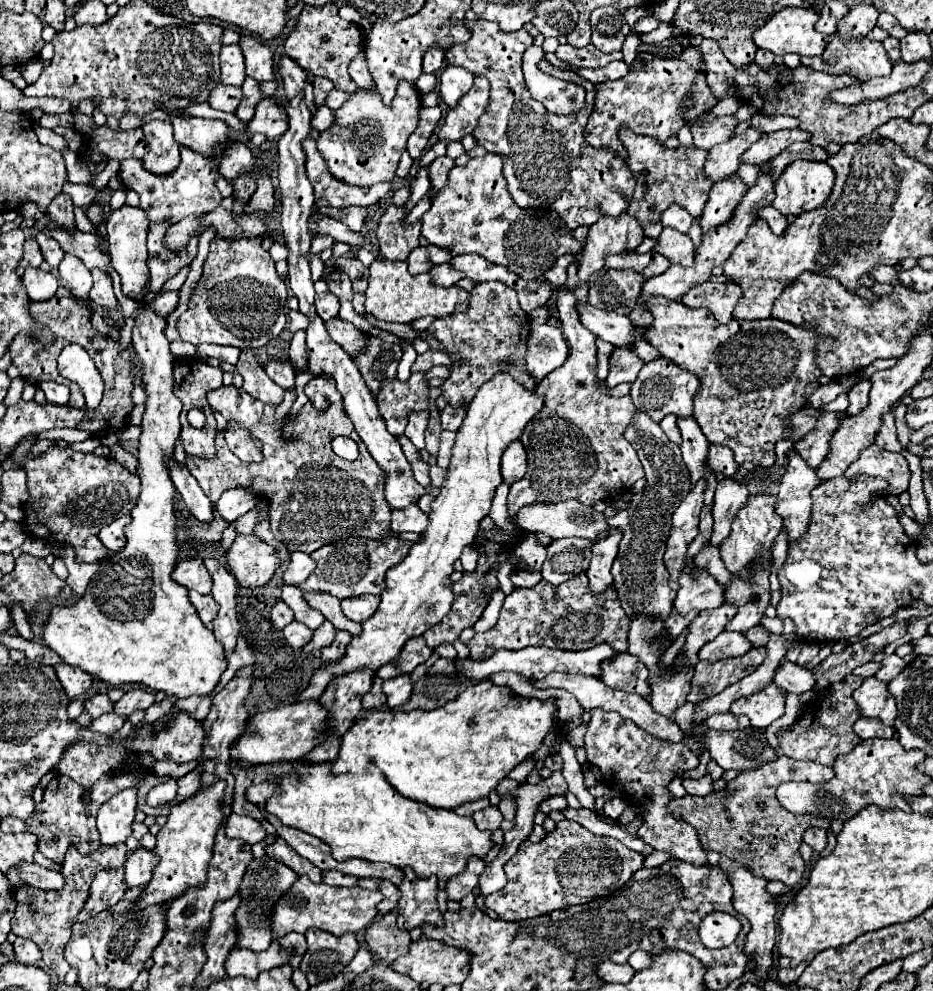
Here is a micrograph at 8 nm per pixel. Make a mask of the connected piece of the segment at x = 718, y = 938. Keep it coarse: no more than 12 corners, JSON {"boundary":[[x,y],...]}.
{"boundary":[[727,913],[706,915],[699,925],[705,947],[731,945],[741,931]]}

